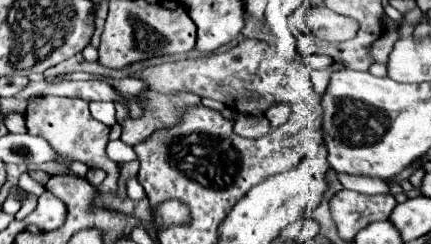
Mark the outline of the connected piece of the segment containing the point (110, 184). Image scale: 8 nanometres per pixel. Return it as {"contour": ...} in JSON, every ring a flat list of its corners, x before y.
{"contour":[[43,96,39,100,31,100,35,104,29,104,29,112,25,114,25,125,27,132,31,135,43,136,55,154,57,164,69,166,71,162,83,162,89,168,103,168,107,173,103,183,97,186,100,192,116,193,117,180,119,180,119,164,107,158,105,146,109,140,109,128,101,122,97,122,89,112,89,102,83,98,71,98,71,96]]}

